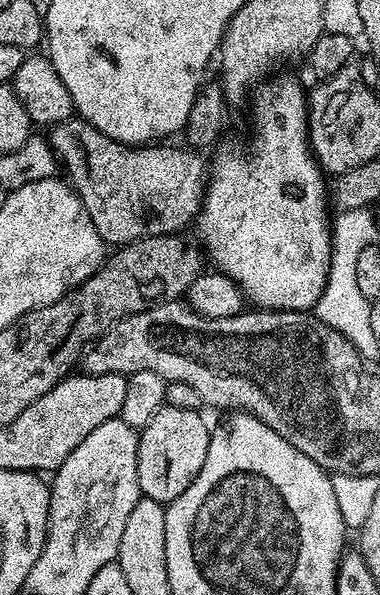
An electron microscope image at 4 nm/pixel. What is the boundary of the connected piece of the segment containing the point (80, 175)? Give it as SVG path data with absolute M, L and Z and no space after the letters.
M75 115L69 117L66 121L61 121L59 125L53 126L49 130L48 140L50 146L54 148L55 153L58 154L58 159L61 168L64 170L65 180L68 182L71 189L80 199L80 203L84 203L84 211L88 211L88 219L92 219L92 227L96 227L96 231L100 235L100 239L110 247L117 247L119 245L127 245L133 241L138 241L142 237L169 237L171 235L178 235L183 232L182 228L186 224L193 222L198 216L199 209L202 208L202 198L206 196L206 183L208 180L208 161L206 161L201 152L195 151L190 147L181 147L177 149L176 146L170 145L174 143L151 143L145 147L131 147L129 145L122 145L119 141L112 140L108 135L101 133L94 125L83 121L81 117Z

